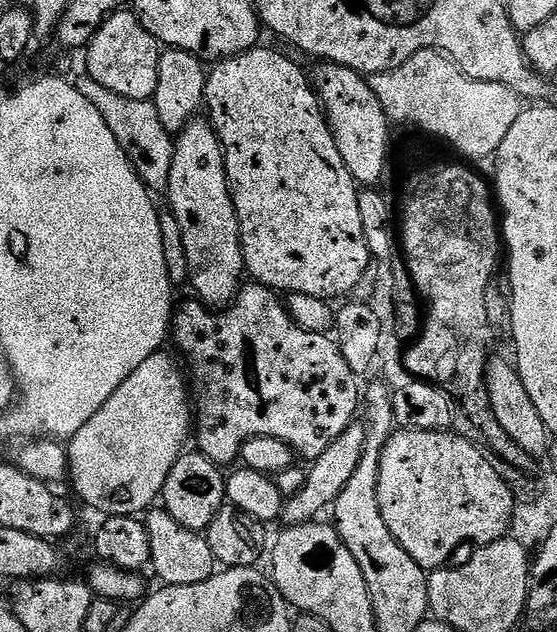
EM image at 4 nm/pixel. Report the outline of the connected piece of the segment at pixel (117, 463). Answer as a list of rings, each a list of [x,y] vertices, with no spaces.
[[[164,354],[146,357],[146,361],[142,361],[142,365],[138,365],[138,369],[134,369],[134,373],[130,373],[130,377],[122,381],[122,385],[118,385],[110,401],[106,401],[106,405],[102,405],[102,409],[98,409],[98,413],[94,413],[94,417],[90,417],[90,421],[86,421],[86,425],[82,425],[82,429],[78,429],[78,433],[67,440],[67,478],[72,479],[77,497],[86,506],[101,511],[101,516],[139,516],[147,512],[155,504],[152,502],[155,499],[157,502],[163,496],[170,469],[174,469],[181,455],[185,454],[184,442],[187,439],[189,442],[190,428],[194,423],[190,391],[186,386],[186,375],[181,364],[176,364],[170,356]]]

